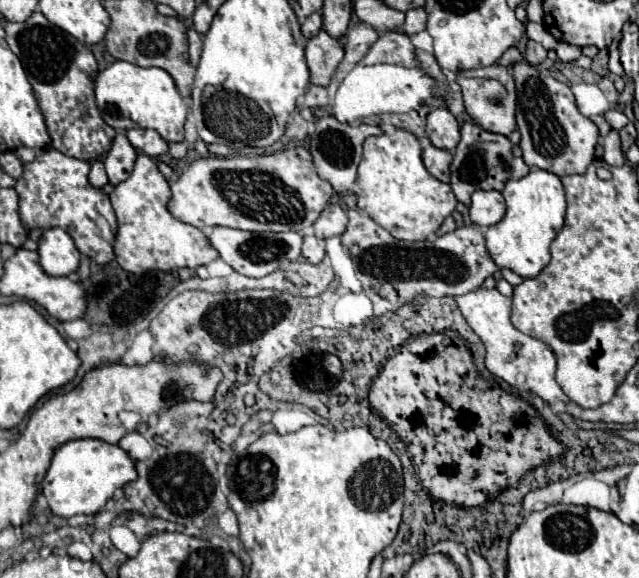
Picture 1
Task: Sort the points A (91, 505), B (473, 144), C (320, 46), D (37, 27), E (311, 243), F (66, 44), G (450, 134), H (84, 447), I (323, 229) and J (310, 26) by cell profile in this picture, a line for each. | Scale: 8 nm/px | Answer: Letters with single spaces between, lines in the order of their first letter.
A H
B
C
D F
E
G
I
J

